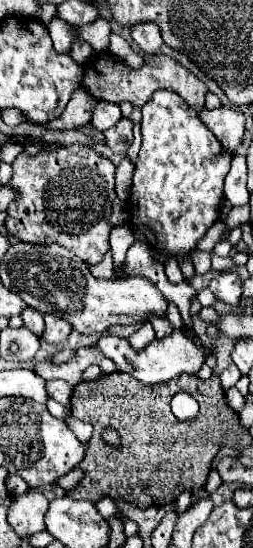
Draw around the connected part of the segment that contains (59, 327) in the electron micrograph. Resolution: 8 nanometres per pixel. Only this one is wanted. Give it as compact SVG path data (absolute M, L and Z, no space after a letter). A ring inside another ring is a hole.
M45 313L43 319L45 319L45 333L43 333L45 341L49 341L49 343L61 343L71 333L71 325L65 319L59 319L59 317L49 315L49 313Z

